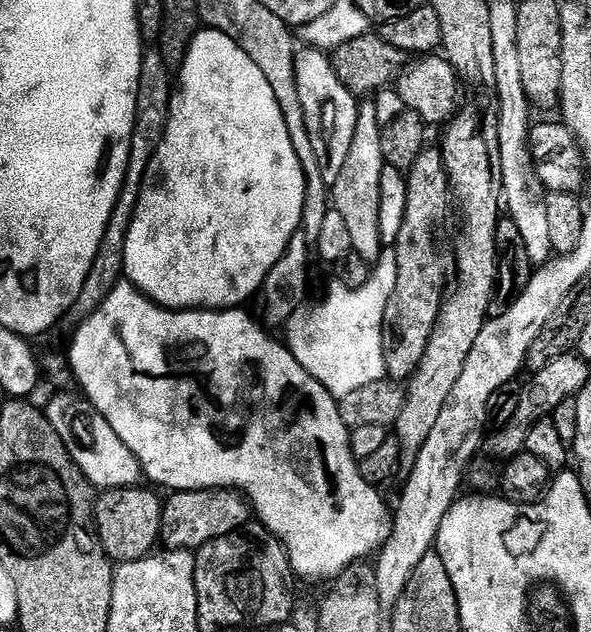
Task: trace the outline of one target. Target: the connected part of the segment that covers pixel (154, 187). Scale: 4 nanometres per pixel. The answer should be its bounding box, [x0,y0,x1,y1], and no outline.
[123,29,307,310]

